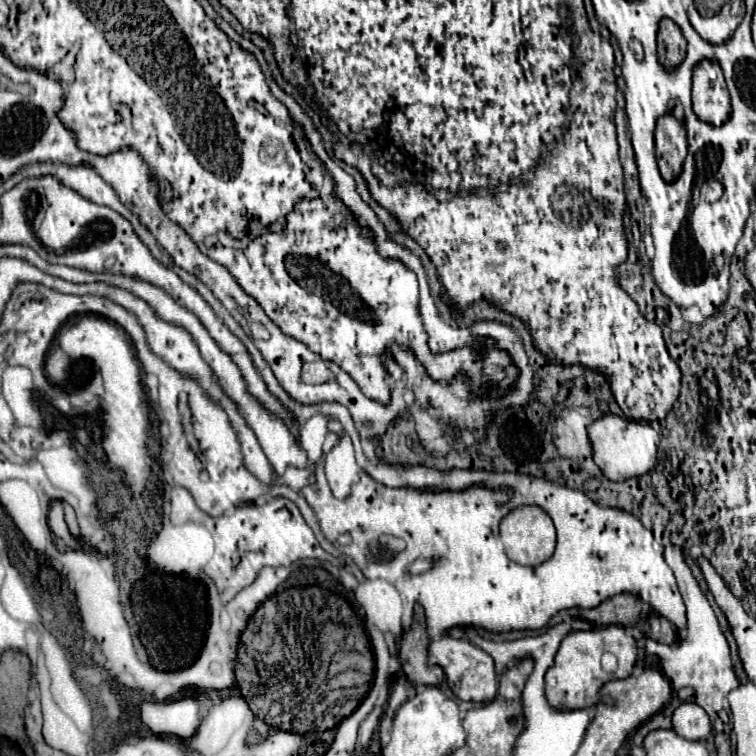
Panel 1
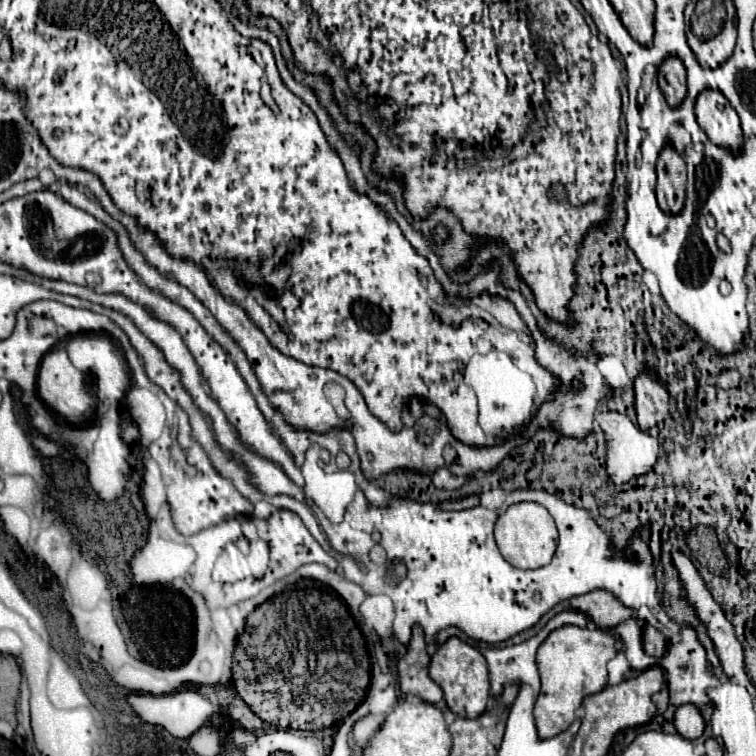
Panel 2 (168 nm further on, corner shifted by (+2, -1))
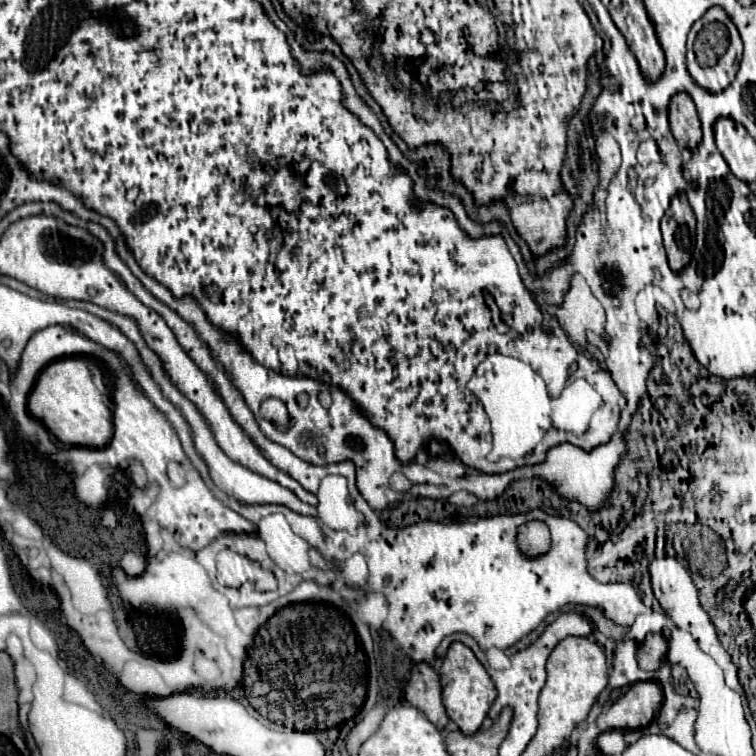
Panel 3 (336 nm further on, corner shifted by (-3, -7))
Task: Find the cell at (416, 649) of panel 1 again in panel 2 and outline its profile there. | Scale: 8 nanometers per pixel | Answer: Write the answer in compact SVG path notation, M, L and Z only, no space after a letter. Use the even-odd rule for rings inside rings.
M416 624L412 628L412 640L408 644L408 652L398 662L398 678L400 678L400 690L404 694L414 694L422 698L424 702L440 702L444 692L442 688L430 678L428 674L430 656L426 652L424 632Z

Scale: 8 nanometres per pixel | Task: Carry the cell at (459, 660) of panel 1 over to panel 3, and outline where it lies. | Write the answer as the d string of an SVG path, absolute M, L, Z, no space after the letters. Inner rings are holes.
M453 642L449 646L439 674L441 674L441 686L443 686L443 704L447 708L449 718L457 724L457 728L463 734L475 734L481 728L481 724L497 696L495 684L491 682L483 664L475 658L475 654L461 642Z

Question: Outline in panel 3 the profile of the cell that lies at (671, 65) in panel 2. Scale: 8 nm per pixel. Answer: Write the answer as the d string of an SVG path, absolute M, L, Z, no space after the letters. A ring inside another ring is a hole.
M679 94L669 104L671 132L681 148L695 150L701 144L701 122L695 104L687 94Z

